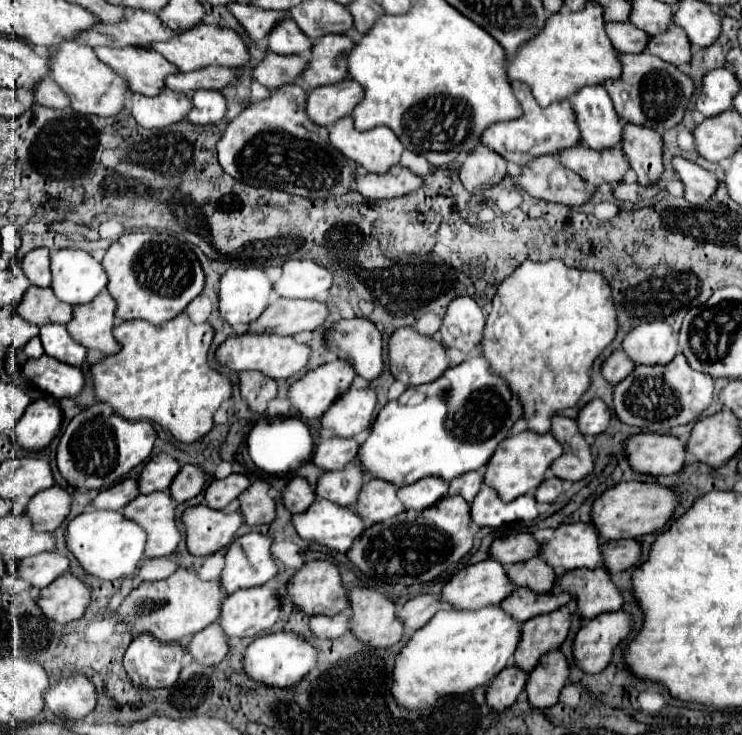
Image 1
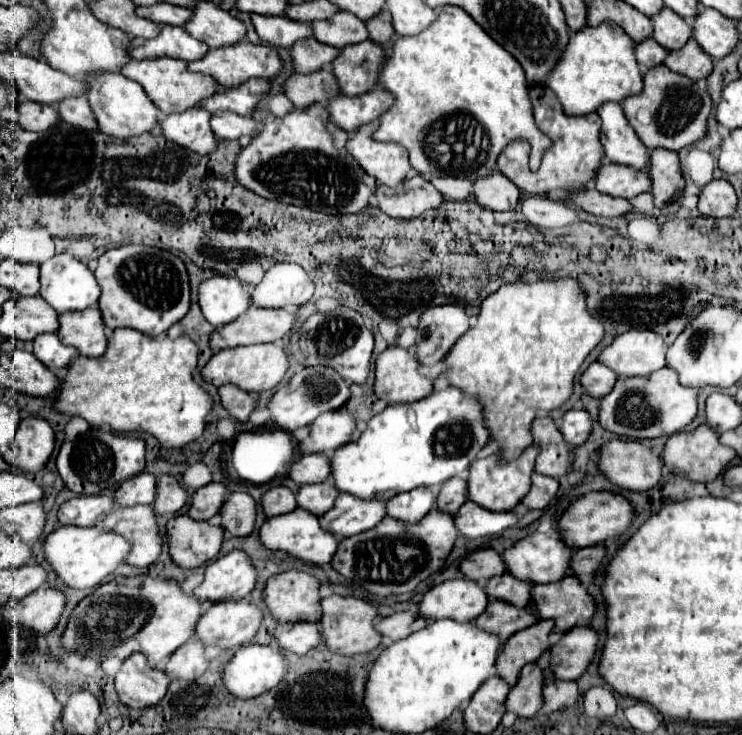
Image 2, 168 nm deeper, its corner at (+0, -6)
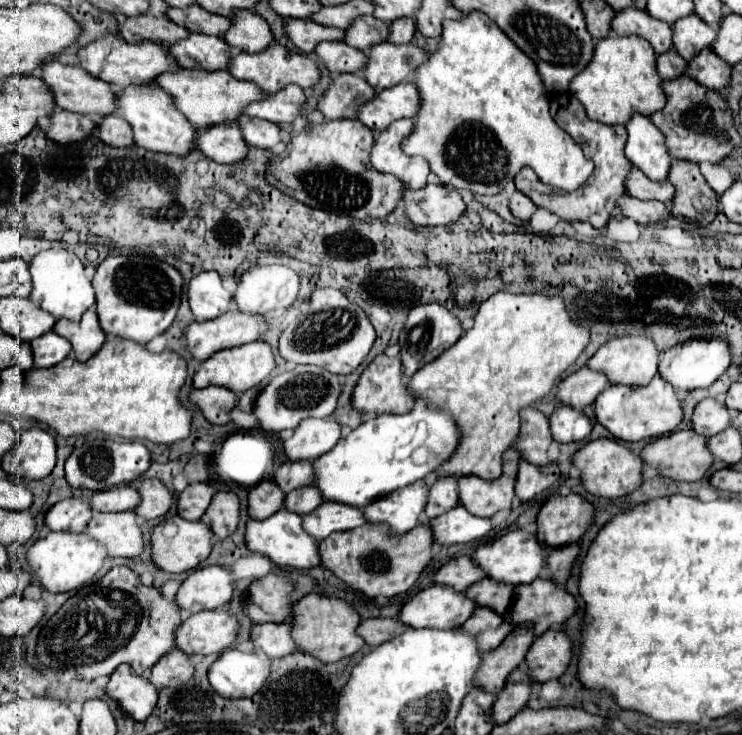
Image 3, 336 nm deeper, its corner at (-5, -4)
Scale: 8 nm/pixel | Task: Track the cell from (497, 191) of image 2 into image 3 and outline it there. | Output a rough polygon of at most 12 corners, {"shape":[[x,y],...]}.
{"shape":[[520,190],[508,196],[510,212],[528,220],[536,212],[536,204]]}

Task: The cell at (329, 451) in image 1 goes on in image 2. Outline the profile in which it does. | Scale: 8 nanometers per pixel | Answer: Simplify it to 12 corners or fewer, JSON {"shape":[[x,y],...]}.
{"shape":[[305,454],[291,464],[289,478],[303,484],[325,482],[331,462]]}

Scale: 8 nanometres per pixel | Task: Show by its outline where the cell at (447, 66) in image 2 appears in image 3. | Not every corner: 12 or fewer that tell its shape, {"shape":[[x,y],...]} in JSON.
{"shape":[[482,12],[412,72],[402,152],[496,194],[520,168],[574,192],[594,164],[536,64]]}

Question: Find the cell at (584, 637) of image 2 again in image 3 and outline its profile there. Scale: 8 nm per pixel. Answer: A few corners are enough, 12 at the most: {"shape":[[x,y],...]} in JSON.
{"shape":[[548,630],[526,654],[532,680],[560,678],[574,644]]}

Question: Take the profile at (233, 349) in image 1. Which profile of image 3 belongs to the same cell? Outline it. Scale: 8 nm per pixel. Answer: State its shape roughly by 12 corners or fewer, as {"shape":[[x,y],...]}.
{"shape":[[264,340],[216,352],[194,388],[224,386],[236,394],[276,368]]}

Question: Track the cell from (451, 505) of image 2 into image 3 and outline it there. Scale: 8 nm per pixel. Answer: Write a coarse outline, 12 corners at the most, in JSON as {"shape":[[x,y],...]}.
{"shape":[[458,478],[434,480],[426,516],[438,518],[458,506]]}

